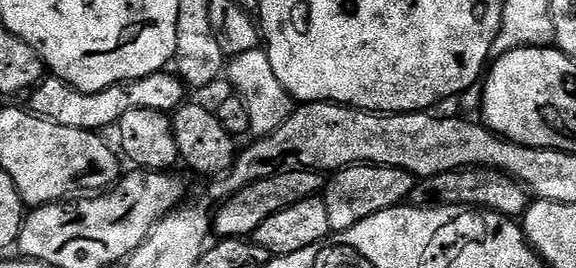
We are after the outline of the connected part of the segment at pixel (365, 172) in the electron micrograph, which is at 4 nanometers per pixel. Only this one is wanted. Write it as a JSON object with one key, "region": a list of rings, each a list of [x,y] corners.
{"region":[[[351,164],[348,168],[331,173],[322,198],[330,214],[332,232],[345,232],[358,222],[370,218],[370,214],[403,205],[411,197],[416,181],[417,177],[403,172],[401,168],[382,168],[367,164]]]}

